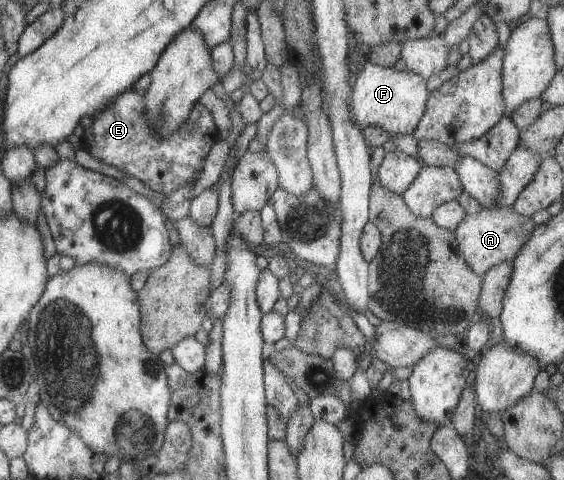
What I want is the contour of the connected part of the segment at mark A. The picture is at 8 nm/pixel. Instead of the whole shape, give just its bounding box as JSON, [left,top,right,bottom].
[453,207,535,276]

